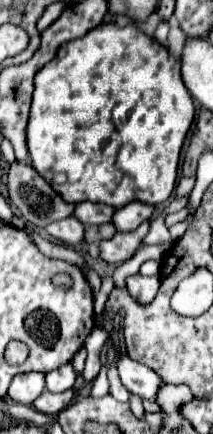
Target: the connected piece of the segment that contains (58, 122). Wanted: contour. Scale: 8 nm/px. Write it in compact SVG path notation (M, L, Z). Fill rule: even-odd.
M101 24L91 34L63 44L59 54L35 76L27 122L31 166L65 202L89 200L109 204L115 210L133 200L155 206L165 202L175 188L179 152L193 116L195 106L191 94L181 80L179 62L169 50L145 36L137 24L123 28L117 24ZM55 174L63 174L65 180L61 184L53 182Z

